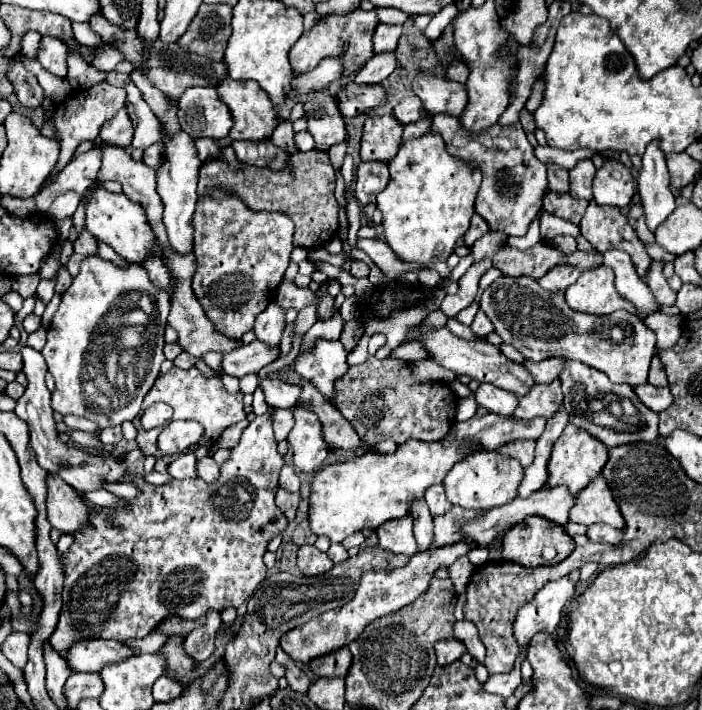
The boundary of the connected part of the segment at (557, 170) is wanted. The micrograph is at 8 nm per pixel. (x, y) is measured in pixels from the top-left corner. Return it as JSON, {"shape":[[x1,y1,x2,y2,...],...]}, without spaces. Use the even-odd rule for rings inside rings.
{"shape":[[548,165,548,189,556,193,568,193,568,171,556,165]]}

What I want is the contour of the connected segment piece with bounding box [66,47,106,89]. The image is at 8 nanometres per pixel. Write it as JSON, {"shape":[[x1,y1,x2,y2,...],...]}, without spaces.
{"shape":[[68,49,68,83,74,87,74,89,84,89,84,87,92,87,100,81,104,81,106,73,94,69,90,63,86,63,80,55,78,55,78,49]]}

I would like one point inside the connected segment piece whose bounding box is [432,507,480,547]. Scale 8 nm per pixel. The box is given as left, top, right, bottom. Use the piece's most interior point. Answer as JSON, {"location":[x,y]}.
{"location":[447,531]}

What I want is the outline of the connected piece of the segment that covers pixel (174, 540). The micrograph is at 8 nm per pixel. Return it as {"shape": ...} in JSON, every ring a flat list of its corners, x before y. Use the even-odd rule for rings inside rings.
{"shape":[[264,413,258,415,254,421,248,423,248,427,242,433,240,443,232,449,230,459,220,467,220,479,218,485,216,483,204,483,200,477,196,479,170,479,166,485,150,485,146,481,136,481,136,485,142,489,142,493,136,499,128,501,128,509,108,509,108,507,100,507,98,513,90,513,90,527,86,527,82,533,76,533,72,547,68,549,68,553,64,553,60,559,66,567,66,581,64,581,64,591,62,591,62,613,60,613,60,621,56,625,56,631,52,633,50,641,52,647,64,657,68,645,72,645,74,641,80,639,94,639,94,637,102,637,102,639,116,639,116,641,124,641,124,639,138,639,138,637,146,637,164,617,168,615,180,615,186,619,196,619,200,615,204,615,208,609,222,609,222,607,240,607,252,593,254,589,262,583,262,579,266,577,266,565,262,563,262,557,266,553,266,545,270,543,272,537,282,535,288,527,288,519,286,515,278,509,278,505,274,503,276,491,278,491,278,473,284,467,284,457,276,451,276,439,272,433,272,413],[106,517,114,517,114,525,106,521]]}

